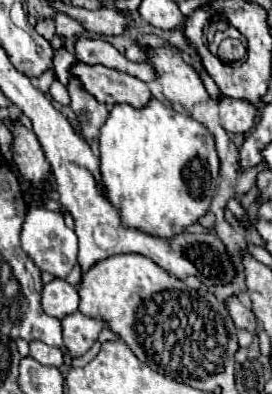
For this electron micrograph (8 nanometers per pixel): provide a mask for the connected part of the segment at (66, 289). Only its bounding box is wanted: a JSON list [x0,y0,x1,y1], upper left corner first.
[43,278,79,318]

